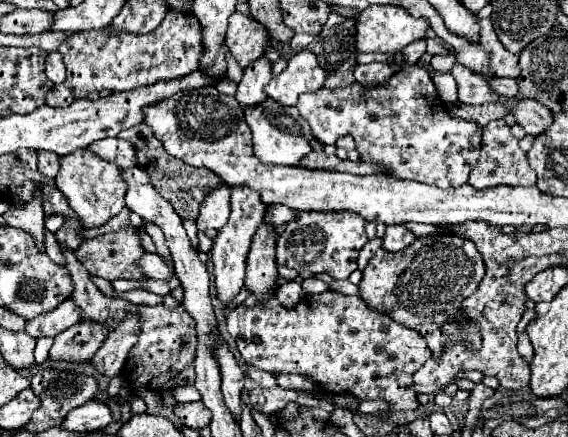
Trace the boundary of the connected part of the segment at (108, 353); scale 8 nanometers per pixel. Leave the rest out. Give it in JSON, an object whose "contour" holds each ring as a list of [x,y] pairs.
{"contour":[[[129,312],[121,320],[121,326],[109,332],[107,340],[93,356],[93,364],[97,366],[99,374],[113,378],[121,372],[121,368],[125,366],[125,354],[129,354],[129,346],[137,342],[137,326],[141,326],[141,318]]]}

